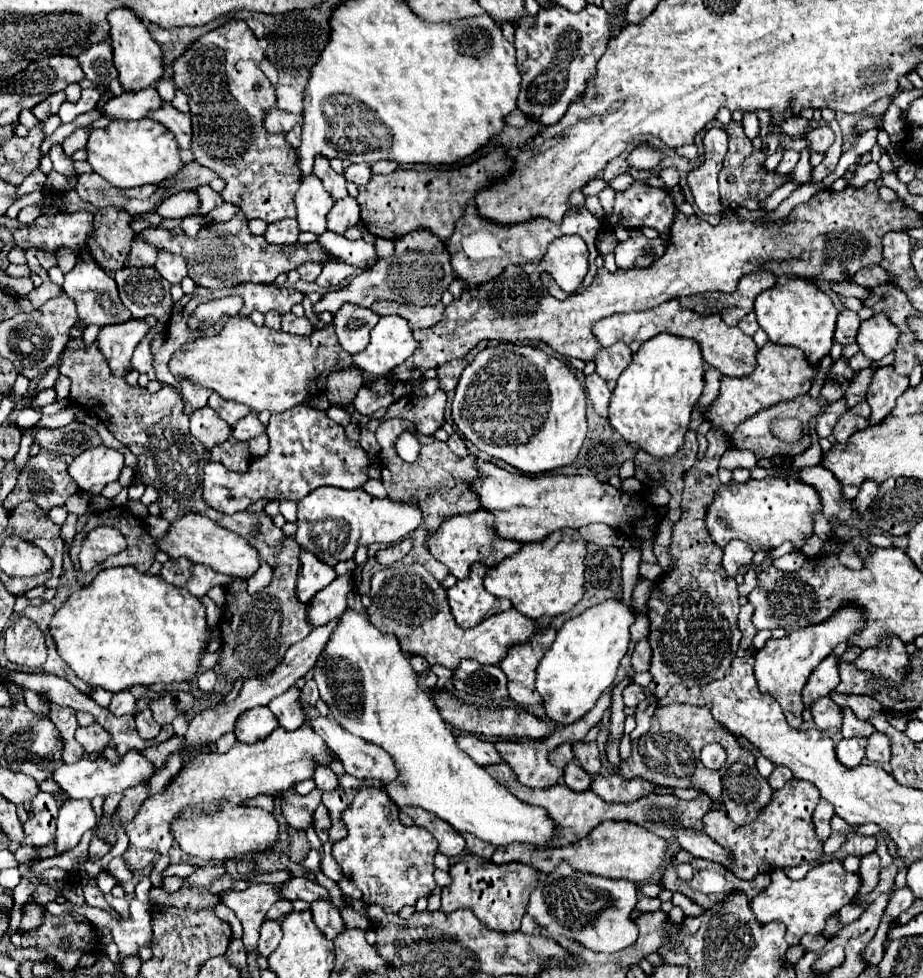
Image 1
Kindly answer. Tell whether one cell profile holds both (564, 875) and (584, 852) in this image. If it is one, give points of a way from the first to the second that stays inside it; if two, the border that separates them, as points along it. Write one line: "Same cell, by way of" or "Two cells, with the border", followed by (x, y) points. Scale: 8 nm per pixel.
Two cells, with the border (542, 873), (553, 871), (553, 867), (556, 867), (557, 863), (566, 859), (573, 869), (580, 869), (590, 874), (614, 879)

